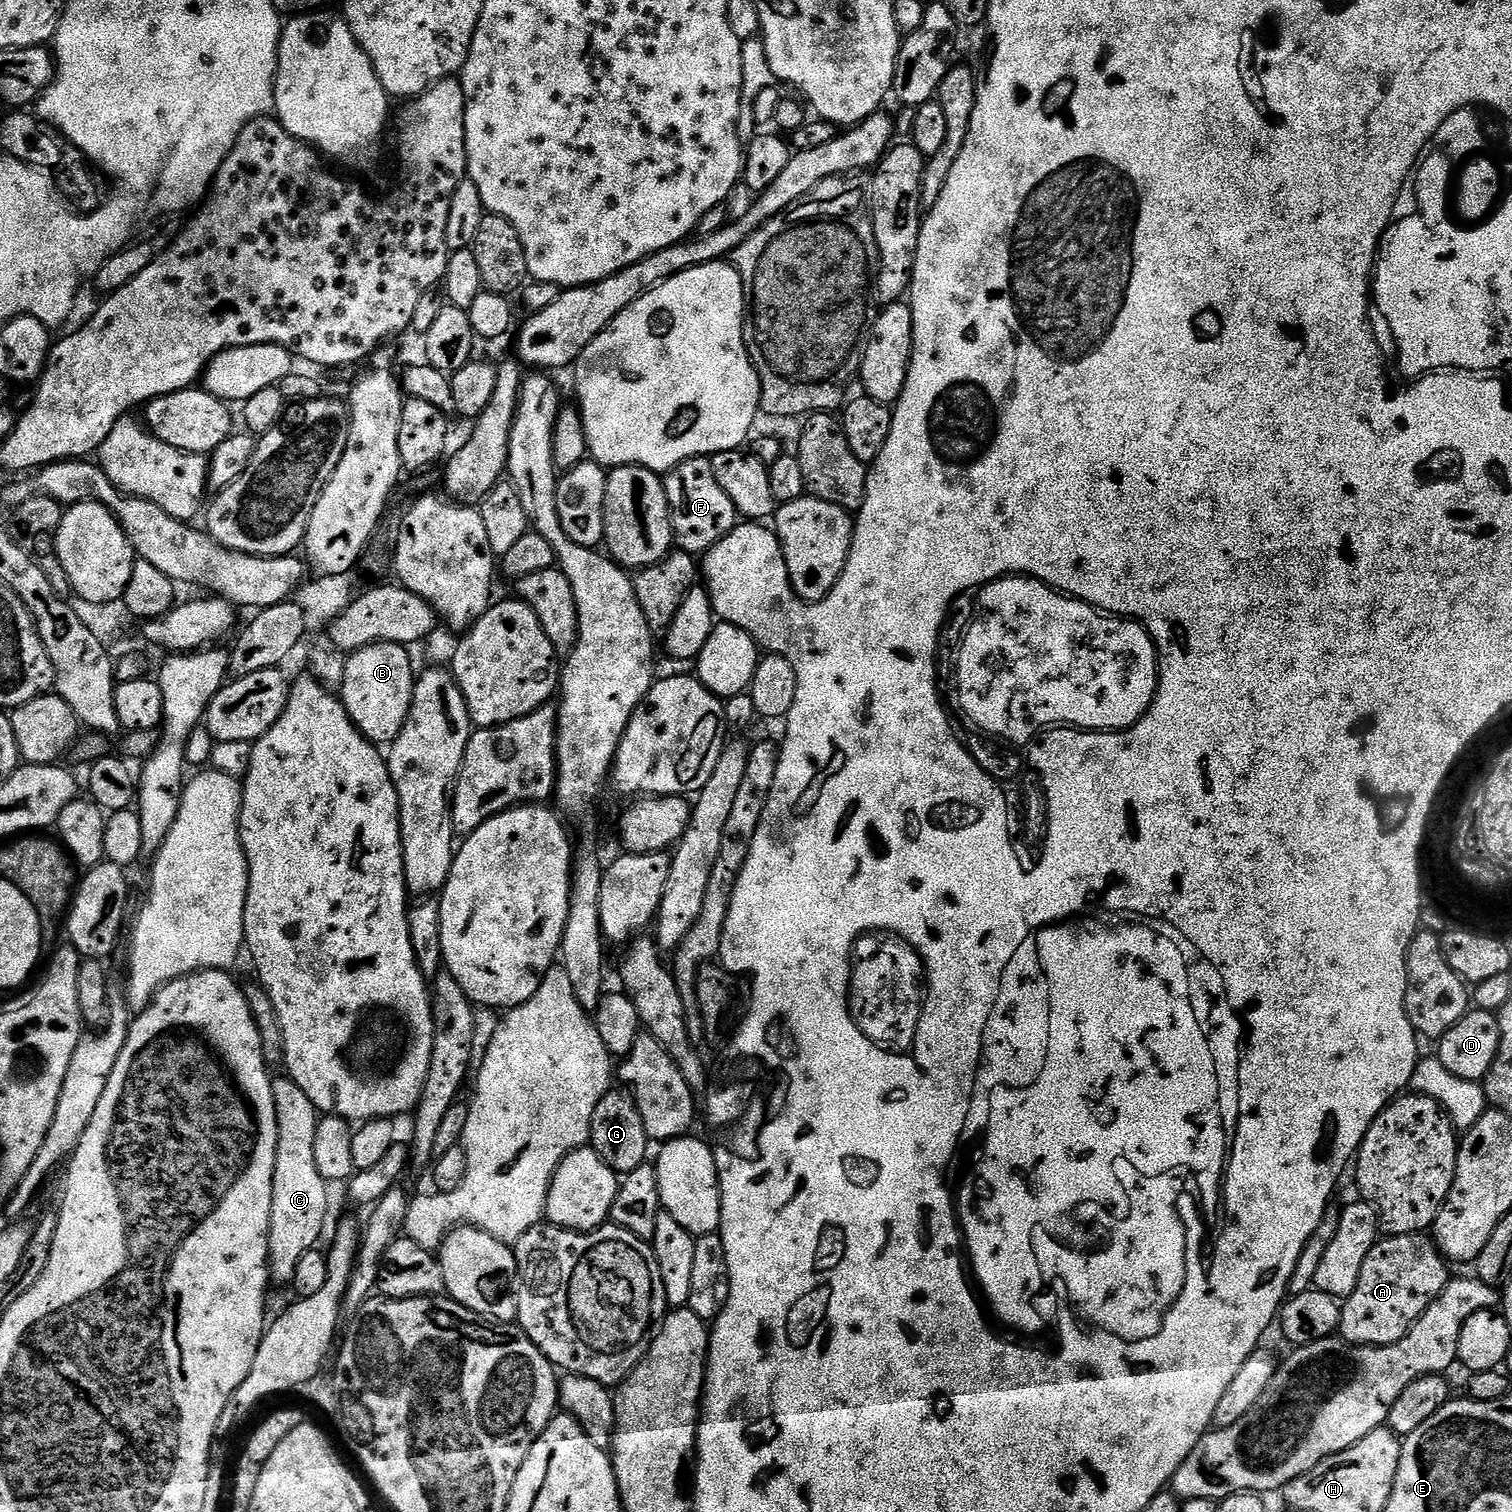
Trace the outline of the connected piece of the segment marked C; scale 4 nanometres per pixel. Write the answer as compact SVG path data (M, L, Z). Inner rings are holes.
M287 1075L273 1079L274 1110L278 1118L278 1146L274 1162L274 1186L272 1209L268 1227L268 1267L271 1279L284 1286L291 1285L294 1266L306 1250L317 1247L316 1239L324 1228L328 1216L329 1181L318 1174L318 1162L314 1162L314 1134L318 1109L302 1094L302 1090Z

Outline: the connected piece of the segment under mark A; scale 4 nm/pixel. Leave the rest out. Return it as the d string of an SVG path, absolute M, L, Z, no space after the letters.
M1385 1235L1377 1239L1366 1262L1362 1262L1356 1292L1343 1301L1339 1335L1349 1344L1397 1344L1448 1285L1447 1267L1431 1235Z

